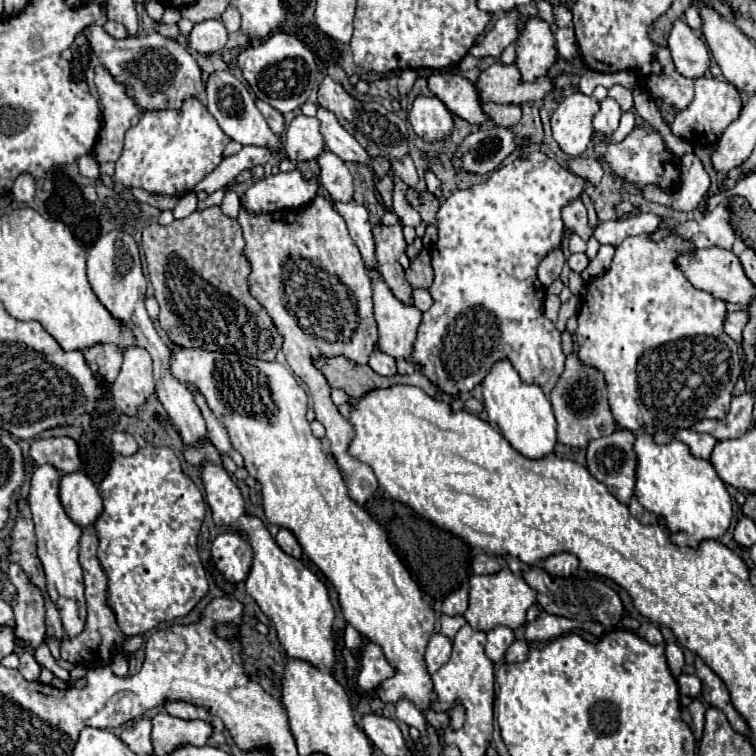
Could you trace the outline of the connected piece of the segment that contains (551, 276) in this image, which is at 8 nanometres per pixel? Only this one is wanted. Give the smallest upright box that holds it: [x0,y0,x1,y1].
[537,246,565,286]

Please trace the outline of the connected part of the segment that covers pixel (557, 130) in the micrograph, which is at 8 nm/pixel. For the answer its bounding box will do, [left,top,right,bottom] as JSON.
[551,92,599,156]

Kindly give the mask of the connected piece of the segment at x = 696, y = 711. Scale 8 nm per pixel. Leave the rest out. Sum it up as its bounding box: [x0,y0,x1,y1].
[689,698,705,742]

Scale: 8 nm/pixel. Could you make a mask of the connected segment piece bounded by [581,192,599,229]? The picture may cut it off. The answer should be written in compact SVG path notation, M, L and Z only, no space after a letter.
M585 192L582 193L581 199L585 207L587 208L588 224L591 228L595 229L599 224L599 220L594 205Z

